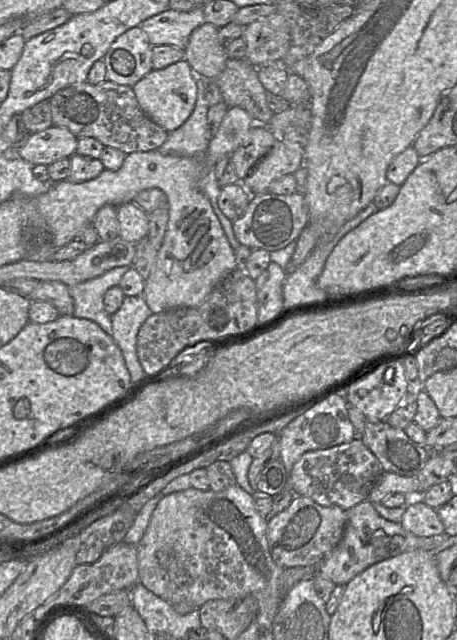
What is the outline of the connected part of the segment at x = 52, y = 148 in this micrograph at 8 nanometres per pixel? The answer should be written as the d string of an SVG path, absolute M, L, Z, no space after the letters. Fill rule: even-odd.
M51 126L45 130L29 134L24 142L18 145L20 156L31 165L50 165L60 159L70 158L76 153L78 137L64 127Z

